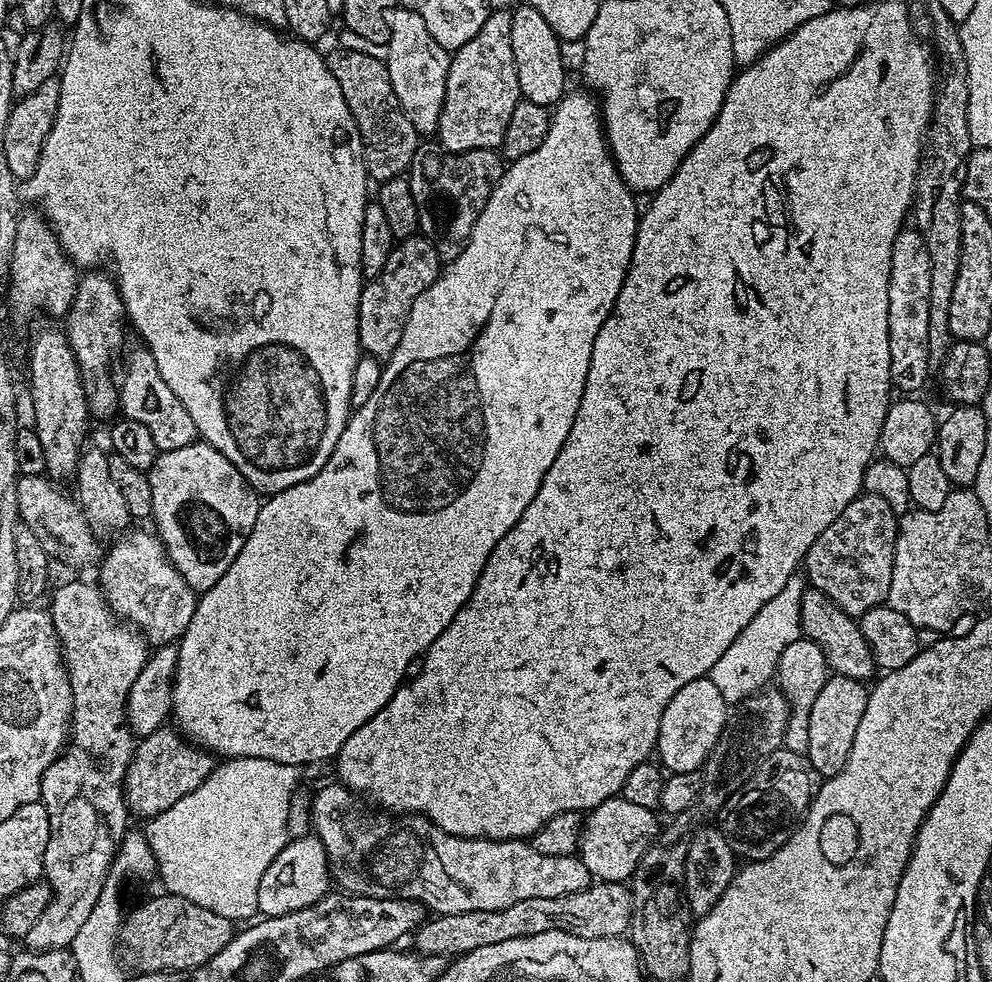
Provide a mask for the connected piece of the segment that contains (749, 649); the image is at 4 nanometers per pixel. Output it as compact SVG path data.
M800 574L792 576L786 586L782 586L782 590L778 590L778 594L774 594L774 598L770 598L770 602L766 602L758 614L754 614L750 626L746 626L746 630L742 630L742 634L730 642L730 650L726 650L726 654L714 662L710 677L722 692L727 705L739 705L736 704L739 700L744 700L747 696L754 695L759 688L773 683L782 652L793 647L799 641L796 639L801 639L800 607L804 591L805 577Z

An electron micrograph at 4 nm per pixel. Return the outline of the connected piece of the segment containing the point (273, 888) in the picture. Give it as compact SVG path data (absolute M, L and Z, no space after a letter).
M315 834L289 839L274 862L270 862L266 874L262 874L262 882L258 882L259 915L267 918L302 910L329 895L328 884L330 885L328 855L320 839Z

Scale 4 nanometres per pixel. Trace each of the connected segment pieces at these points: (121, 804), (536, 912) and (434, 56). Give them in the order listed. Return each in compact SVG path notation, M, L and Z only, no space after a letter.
M72 580L51 593L48 613L60 640L64 664L68 668L72 691L72 722L70 739L60 756L46 770L40 787L39 803L46 806L50 822L50 838L46 842L43 879L52 888L52 901L42 918L30 926L22 940L33 952L67 949L74 942L78 930L86 924L90 912L102 894L108 871L119 850L125 832L129 831L130 813L124 790L124 780L132 755L136 752L137 737L128 726L128 695L134 678L142 674L150 655L147 637L135 625L121 619L109 606L103 592L95 583Z
M592 882L587 888L574 894L562 894L562 898L526 898L506 906L502 910L470 910L449 916L433 915L425 919L416 929L414 939L415 951L422 956L442 956L459 958L478 950L481 946L495 946L497 942L510 942L510 938L530 938L534 934L546 934L550 930L572 932L578 938L614 938L623 937L632 926L632 893L620 882Z
M399 6L392 11L392 29L386 52L390 86L394 86L394 94L406 118L410 118L410 126L414 126L417 134L435 133L446 98L450 54L442 46L438 46L434 38L430 38L426 22L422 22L422 18L414 14L414 10Z

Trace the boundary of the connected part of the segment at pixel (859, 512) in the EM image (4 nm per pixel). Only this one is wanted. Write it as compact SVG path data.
M856 496L804 555L803 571L811 587L833 600L847 616L862 617L872 607L883 605L890 594L892 559L896 549L898 515L882 497Z

